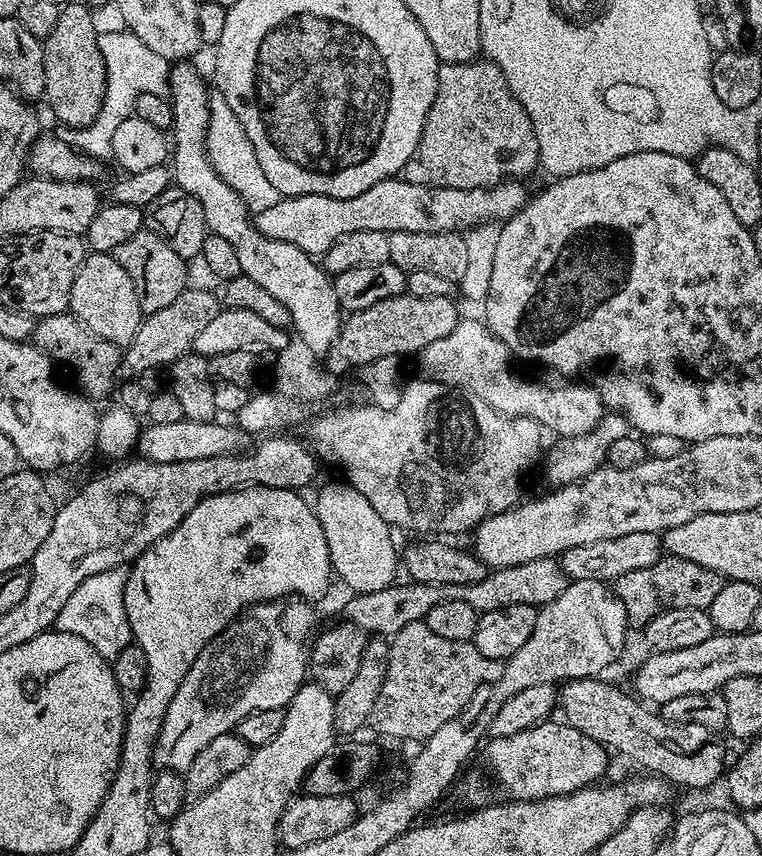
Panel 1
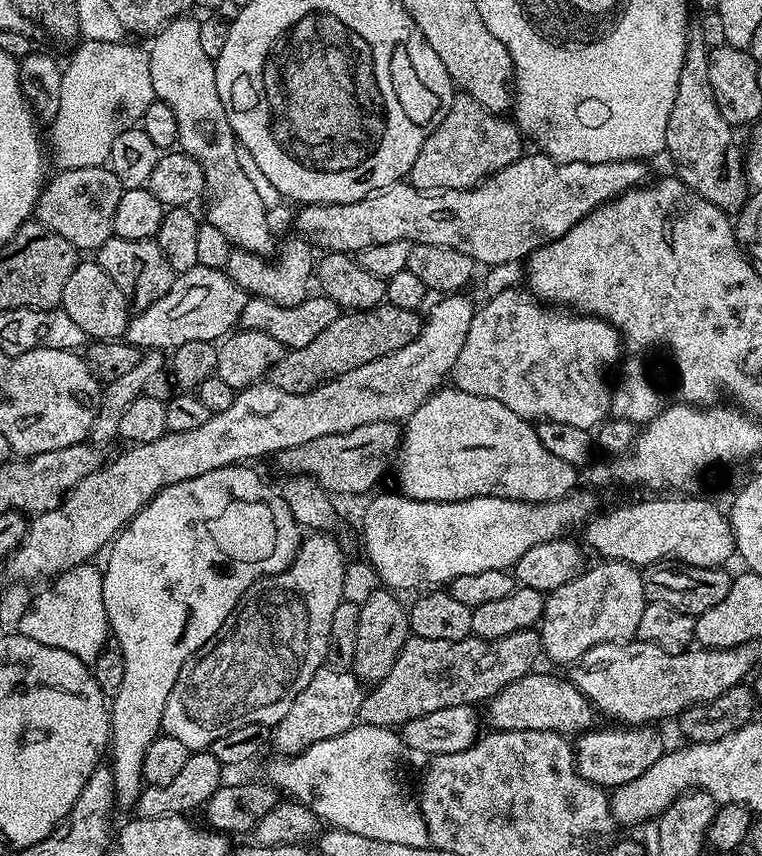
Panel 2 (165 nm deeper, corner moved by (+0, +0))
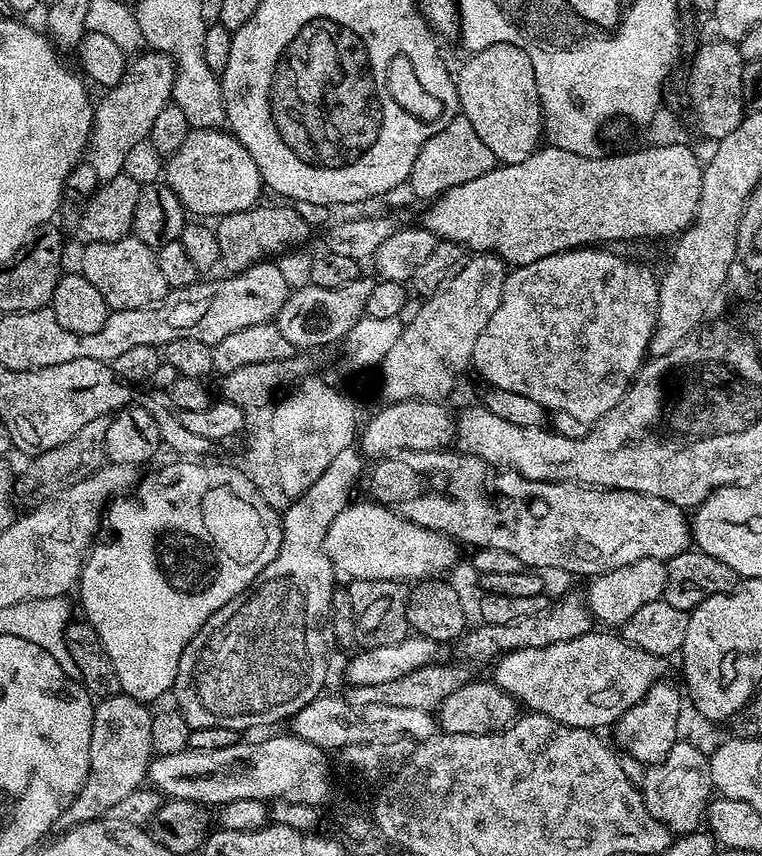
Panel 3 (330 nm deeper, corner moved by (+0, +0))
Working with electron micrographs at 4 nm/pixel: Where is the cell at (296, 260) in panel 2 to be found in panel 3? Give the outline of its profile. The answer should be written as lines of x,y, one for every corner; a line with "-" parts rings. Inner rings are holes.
284,202
276,203
280,204
261,203
255,208
226,214
215,221
220,263
229,273
244,272
265,258
275,257
272,255
282,251
283,248
296,248
299,244
307,242
310,225
306,222
306,218
302,218
302,214
298,214
294,206

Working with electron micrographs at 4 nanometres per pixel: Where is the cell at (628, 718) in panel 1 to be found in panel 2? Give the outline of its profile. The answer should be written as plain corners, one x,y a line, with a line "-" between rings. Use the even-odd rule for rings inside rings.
533,670
527,676
510,682
506,687
487,701
486,720
497,732
514,730
542,730
561,734
579,734
591,729
594,709
590,701
583,696
571,679
559,680
556,676
547,676
541,670

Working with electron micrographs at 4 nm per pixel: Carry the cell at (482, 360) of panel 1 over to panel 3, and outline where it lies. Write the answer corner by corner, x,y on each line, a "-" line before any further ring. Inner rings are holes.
585,246
573,248
570,252
550,254
550,258
538,258
538,262
530,262
513,267
504,278
504,293
502,302
498,302
498,310
494,310
494,318
486,322
486,330
478,334
478,343
474,345
471,367
485,380
485,385
502,390
510,390
513,394
523,394
538,402
549,413
565,412
578,418
583,424
591,425
601,420
614,406
618,406
621,398
627,394
630,385
635,381
637,372
644,367
646,357
649,355
648,343
652,341
652,331
656,328
656,315
658,314
658,294
660,286
657,273
635,264
632,260
623,260
615,256
612,250
605,250
600,246

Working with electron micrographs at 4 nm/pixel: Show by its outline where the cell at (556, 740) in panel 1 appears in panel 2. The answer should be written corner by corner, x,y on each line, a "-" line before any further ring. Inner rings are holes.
612,726
585,730
575,737
576,773
599,788
611,790
626,782
634,782
638,774
646,774
666,751
664,740
652,726

